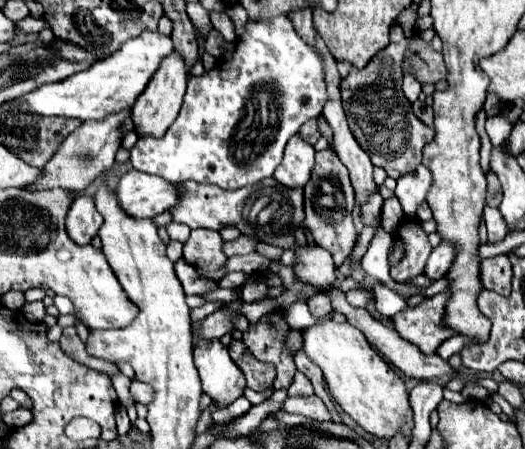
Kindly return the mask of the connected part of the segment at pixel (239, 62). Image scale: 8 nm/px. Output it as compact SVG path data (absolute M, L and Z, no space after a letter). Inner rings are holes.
M277 16L269 22L253 22L249 20L247 24L247 30L243 34L243 38L239 38L237 42L237 48L235 48L235 54L233 54L233 60L217 64L213 70L205 72L203 76L191 76L189 78L189 84L187 84L187 94L183 98L183 106L181 106L181 112L177 116L177 120L169 126L169 130L165 132L165 136L161 140L155 140L155 138L139 138L137 144L133 146L131 150L131 164L135 170L141 170L141 172L147 172L147 174L155 174L155 176L161 176L169 182L185 182L185 180L193 180L193 182L203 182L203 184L215 184L223 190L237 190L237 188L243 188L243 186L249 186L249 184L255 184L267 176L273 176L275 168L279 166L281 158L283 158L283 148L287 144L287 140L299 132L299 126L303 122L307 122L309 118L317 118L323 110L323 104L327 100L327 92L325 92L325 82L323 82L323 58L317 50L313 50L311 46L307 46L293 30L291 26L291 20L287 16ZM189 86L195 86L197 92L191 92Z

